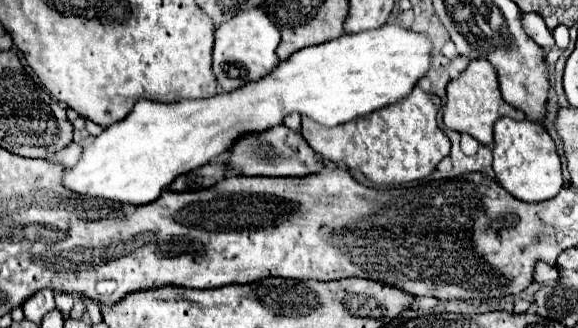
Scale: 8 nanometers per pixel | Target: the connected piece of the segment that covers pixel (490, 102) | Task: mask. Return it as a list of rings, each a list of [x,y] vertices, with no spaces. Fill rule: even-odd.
[[[485,59],[471,61],[469,67],[457,79],[451,79],[447,85],[447,107],[445,107],[445,115],[443,115],[447,129],[453,129],[457,133],[469,133],[479,143],[491,145],[493,143],[493,125],[501,117],[513,117],[515,121],[525,119],[525,115],[521,111],[517,111],[515,107],[511,107],[509,103],[503,101],[495,67],[491,63],[487,63]]]

